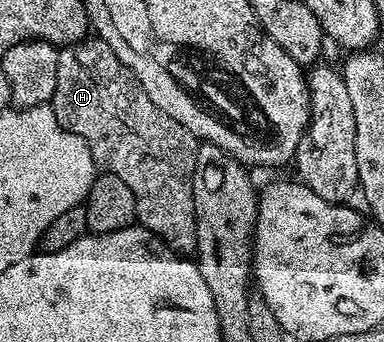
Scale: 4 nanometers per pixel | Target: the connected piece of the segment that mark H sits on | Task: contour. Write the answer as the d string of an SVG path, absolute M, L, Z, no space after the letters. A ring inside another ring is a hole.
M89 35L84 41L58 48L55 95L51 104L61 126L79 135L87 143L91 155L97 153L97 157L105 161L104 172L114 173L131 187L131 195L135 195L136 224L145 229L149 225L177 225L177 221L185 221L185 213L189 213L189 221L195 221L192 176L198 138L147 99L143 87L133 78L133 72L100 37Z

